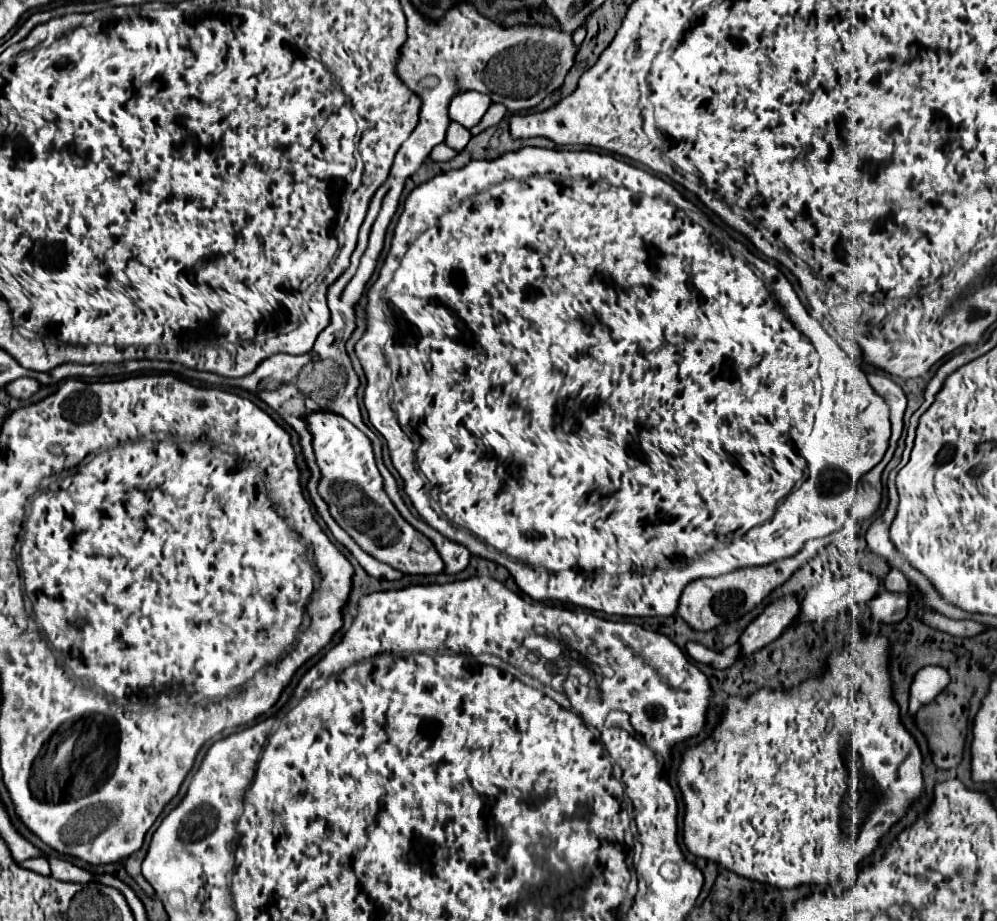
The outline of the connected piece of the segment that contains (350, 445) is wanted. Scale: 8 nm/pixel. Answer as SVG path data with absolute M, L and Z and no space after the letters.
M324 409L308 413L306 427L312 435L312 447L320 467L318 493L328 503L334 521L360 545L360 549L408 575L442 573L444 563L434 545L404 521L384 493L370 439L342 415Z

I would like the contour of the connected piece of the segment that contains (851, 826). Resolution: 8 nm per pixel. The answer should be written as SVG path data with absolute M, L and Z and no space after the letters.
M852 629L852 643L830 657L830 667L820 679L804 681L792 693L760 689L748 699L730 697L726 713L712 737L700 743L698 747L690 747L684 753L684 761L680 765L678 785L684 795L686 815L684 815L684 843L690 853L706 859L714 859L728 871L734 871L748 879L758 879L772 887L798 887L802 883L816 885L834 885L840 879L840 869L856 869L860 861L870 855L882 837L884 831L890 829L898 819L904 817L906 807L922 795L922 755L914 741L914 737L904 729L898 715L898 705L890 699L890 681L888 681L888 641L882 637L862 637L858 629Z

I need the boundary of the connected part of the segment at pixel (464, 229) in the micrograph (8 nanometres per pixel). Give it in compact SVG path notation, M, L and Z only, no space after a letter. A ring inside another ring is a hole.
M524 147L516 153L506 153L496 161L470 161L464 169L442 173L408 195L396 225L400 235L394 233L382 271L368 291L368 327L356 343L356 355L366 375L364 405L370 415L370 423L388 443L392 463L404 479L406 495L430 527L444 537L462 543L472 555L506 567L516 585L536 601L552 599L622 617L674 615L680 593L690 581L786 559L798 553L806 541L838 531L848 519L858 479L876 467L888 449L888 403L872 389L862 367L842 351L862 349L856 335L866 329L854 329L846 323L832 325L822 313L810 306L808 313L792 283L778 267L750 253L726 231L720 235L714 233L710 239L702 225L692 221L682 207L676 207L674 199L684 197L670 182L618 161L612 155L588 149L552 151ZM526 205L530 207L528 213L524 213ZM752 267L766 275L766 281L758 277ZM384 299L394 317L394 335L382 311ZM390 385L394 385L392 405L396 413L392 413L390 403L386 403ZM800 433L808 433L808 437L804 437L804 445L800 445ZM804 469L808 469L808 477L802 481ZM850 473L862 473L862 477L850 477Z

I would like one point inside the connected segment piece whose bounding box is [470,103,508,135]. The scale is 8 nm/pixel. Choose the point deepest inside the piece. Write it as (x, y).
(495, 114)

